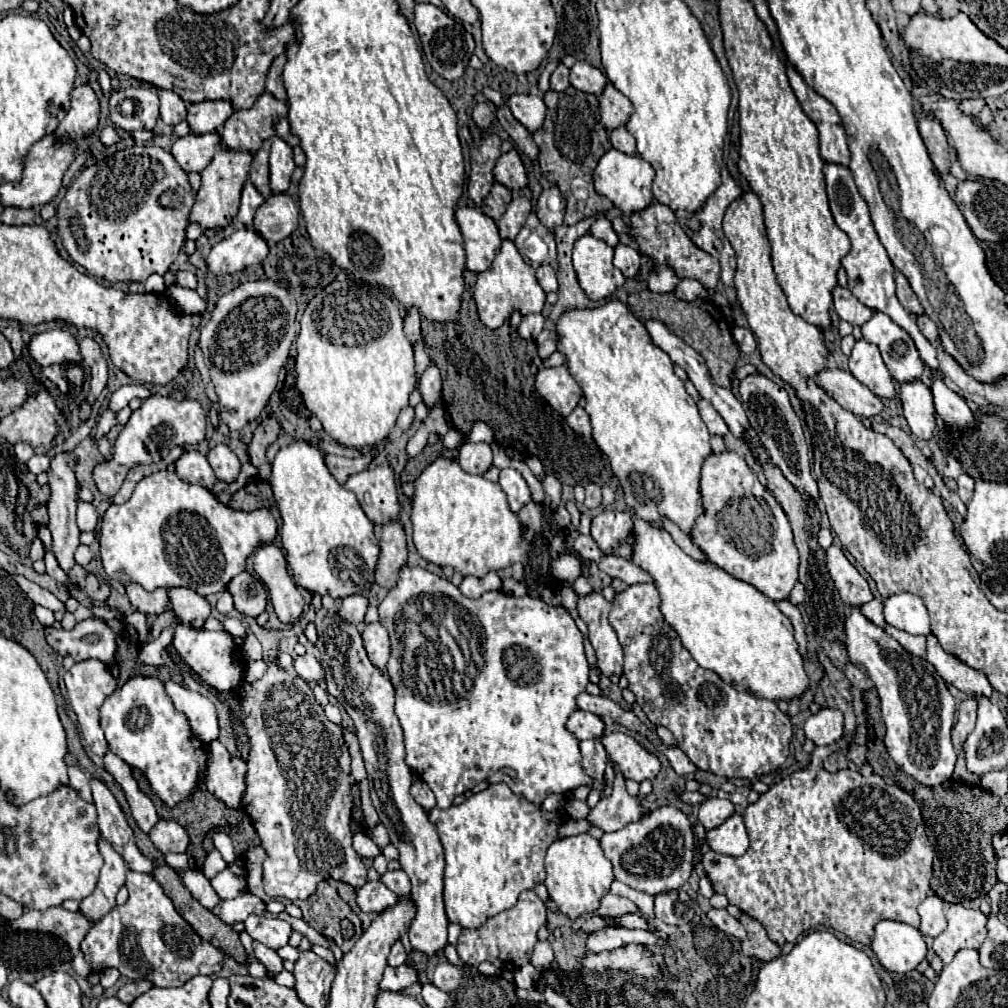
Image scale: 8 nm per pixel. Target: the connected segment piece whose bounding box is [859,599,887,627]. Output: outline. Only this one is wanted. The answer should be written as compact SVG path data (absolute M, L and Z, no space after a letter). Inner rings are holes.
M873 599L873 601L865 603L865 605L861 605L859 609L861 609L861 613L863 613L871 623L875 623L875 625L879 625L879 627L885 627L885 625L887 625L885 619L883 619L883 603L881 603L879 599Z

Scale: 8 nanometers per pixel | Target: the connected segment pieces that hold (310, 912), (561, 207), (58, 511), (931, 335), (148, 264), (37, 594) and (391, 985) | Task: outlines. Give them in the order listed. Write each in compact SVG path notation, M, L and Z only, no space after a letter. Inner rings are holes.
M321 881L319 889L309 899L301 901L299 907L303 911L303 919L319 933L335 939L335 943L341 947L343 953L347 953L363 933L359 917L337 895L337 889L333 889L327 881ZM341 919L349 919L355 927L355 935L349 941L343 941L343 937L341 937L341 927L339 927Z
M555 185L551 189L545 189L537 201L535 211L541 225L545 225L549 233L553 233L553 229L563 223L563 215L565 215L565 199L561 191Z
M61 451L53 457L51 461L51 471L49 471L49 487L51 487L51 499L47 503L49 507L49 531L53 535L53 553L59 561L59 565L69 571L73 565L75 565L75 559L73 559L73 553L75 549L79 547L79 529L75 525L75 509L77 509L77 501L75 501L75 495L77 495L77 479L75 479L75 473L73 469L69 467L69 453Z
M917 315L917 325L919 325L921 333L923 333L931 343L939 339L939 335L937 335L937 325L935 325L927 315Z
M135 145L87 167L73 181L57 205L59 235L71 259L83 265L93 277L109 283L147 281L151 273L163 275L169 271L171 263L177 259L177 253L185 241L185 227L189 225L189 211L193 203L195 193L189 185L189 177L173 155L157 145Z
M15 575L13 579L19 583L19 587L29 595L29 599L31 599L35 605L43 605L43 607L47 607L47 609L51 609L51 611L65 611L65 603L59 601L51 591L47 591L47 589L39 587L37 583L27 581L25 577L19 577L19 575Z
M409 965L401 967L387 967L381 979L381 989L383 991L401 991L417 981L417 971Z

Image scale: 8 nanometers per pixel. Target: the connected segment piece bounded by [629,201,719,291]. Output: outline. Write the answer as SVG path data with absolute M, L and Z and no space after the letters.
M653 201L647 209L633 213L631 215L631 231L629 237L637 241L639 245L639 253L647 255L655 267L667 265L673 267L677 277L691 277L691 279L699 279L707 289L715 289L717 281L719 281L719 261L705 253L703 249L699 249L681 229L681 225L675 219L675 213L669 207L663 207L663 203Z

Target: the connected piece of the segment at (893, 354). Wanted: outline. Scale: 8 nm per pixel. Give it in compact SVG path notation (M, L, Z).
M875 313L861 329L863 339L879 347L895 381L915 381L923 375L925 363L921 361L913 339L885 313Z

